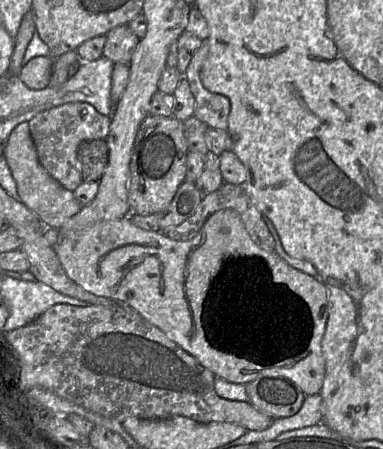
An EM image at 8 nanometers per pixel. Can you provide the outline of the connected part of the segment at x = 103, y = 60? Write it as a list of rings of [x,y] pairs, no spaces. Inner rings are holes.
[[[104,55],[95,61],[80,62],[76,74],[60,88],[41,89],[43,107],[86,102],[102,115],[111,116],[114,110],[111,98],[113,67],[114,63]]]

